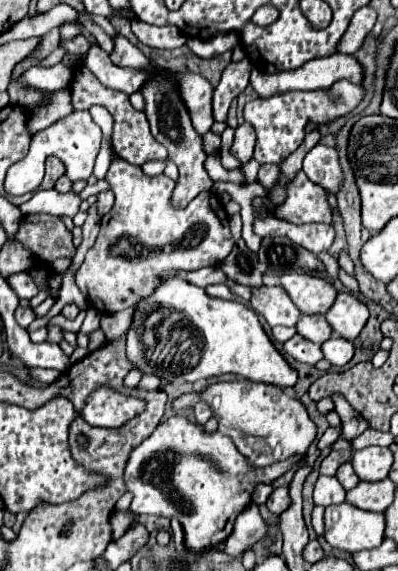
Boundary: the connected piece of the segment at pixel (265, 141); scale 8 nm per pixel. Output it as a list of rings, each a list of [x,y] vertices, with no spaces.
[[[342,81],[341,88],[330,88],[320,91],[289,91],[283,95],[273,95],[269,99],[249,101],[243,109],[245,121],[249,121],[257,133],[257,145],[253,151],[253,159],[263,163],[275,163],[281,165],[285,157],[289,157],[305,135],[307,121],[325,123],[339,115],[347,115],[357,107],[357,103],[363,97],[363,89],[359,85],[353,85],[349,81]]]

